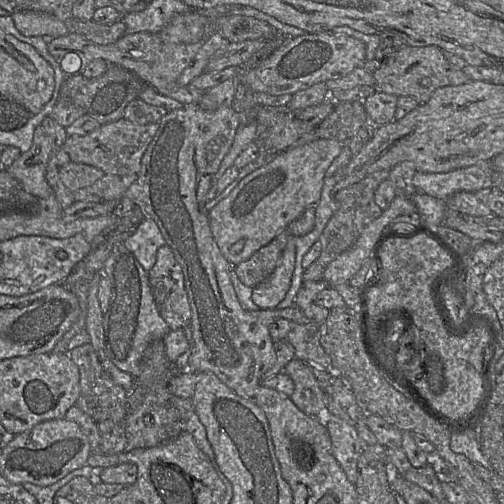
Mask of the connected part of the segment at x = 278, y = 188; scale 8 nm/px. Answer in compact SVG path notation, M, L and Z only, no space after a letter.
M319 139L290 148L242 179L224 200L208 211L213 238L232 266L249 259L308 207L316 206L326 171L342 147L337 140Z

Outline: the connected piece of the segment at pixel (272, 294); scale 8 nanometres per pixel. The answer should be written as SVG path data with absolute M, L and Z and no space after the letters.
M289 235L275 270L253 288L252 301L260 309L276 309L284 299L292 280L296 260L295 236Z

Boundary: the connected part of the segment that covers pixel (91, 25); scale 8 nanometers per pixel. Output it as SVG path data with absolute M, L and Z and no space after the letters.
M71 19L69 24L71 31L99 45L115 43L127 34L126 25L122 20L112 24L99 24L93 20Z

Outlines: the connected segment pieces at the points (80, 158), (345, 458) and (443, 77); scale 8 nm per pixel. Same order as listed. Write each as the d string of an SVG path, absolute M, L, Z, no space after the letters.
M124 117L111 123L100 125L84 136L68 136L62 145L74 163L83 163L99 168L105 174L137 174L141 169L142 157L159 128L159 123L140 125Z
M326 416L324 422L332 442L332 453L347 479L355 485L358 480L358 460L363 452L356 427L336 416Z
M404 45L395 53L385 57L381 66L373 73L376 91L386 94L409 96L419 104L429 101L433 92L445 86L457 86L469 81L463 70L453 67L444 57L443 51L434 45L413 47Z

